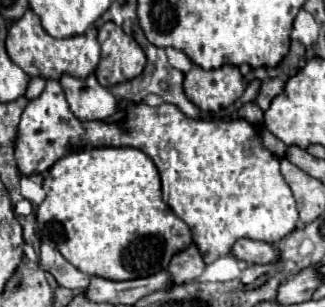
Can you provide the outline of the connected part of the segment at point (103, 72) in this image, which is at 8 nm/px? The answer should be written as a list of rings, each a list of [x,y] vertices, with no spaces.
[[[106,22],[98,30],[98,42],[102,48],[102,58],[96,68],[96,78],[102,82],[102,86],[110,88],[142,74],[146,66],[146,54],[120,26]]]

